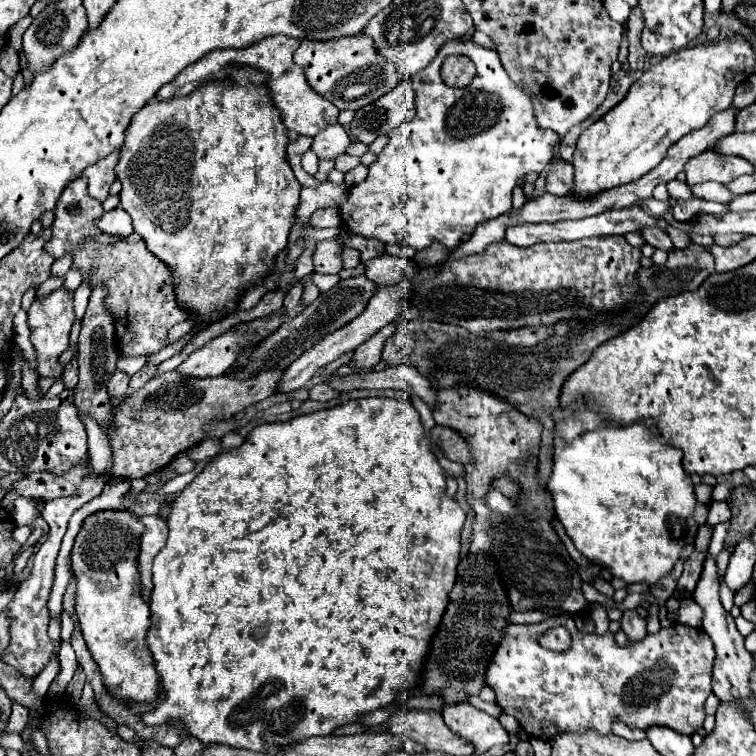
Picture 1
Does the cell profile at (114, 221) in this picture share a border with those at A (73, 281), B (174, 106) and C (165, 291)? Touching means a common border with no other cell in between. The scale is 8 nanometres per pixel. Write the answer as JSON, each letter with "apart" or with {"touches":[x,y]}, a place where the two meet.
{"A":"apart","B":{"touches":[129,216]},"C":{"touches":[98,221]}}

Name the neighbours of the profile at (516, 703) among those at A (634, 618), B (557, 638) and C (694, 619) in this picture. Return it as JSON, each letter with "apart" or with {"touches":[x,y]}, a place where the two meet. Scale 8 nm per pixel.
{"A":{"touches":[637,640]},"B":{"touches":[552,648]},"C":{"touches":[687,625]}}

